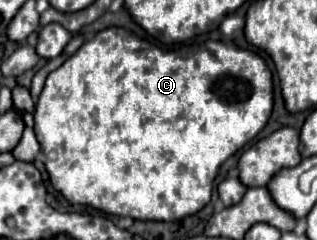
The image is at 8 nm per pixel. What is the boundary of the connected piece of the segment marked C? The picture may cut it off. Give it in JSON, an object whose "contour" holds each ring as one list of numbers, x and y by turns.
{"contour":[[108,28,100,30,94,38,86,40,76,54,72,54,58,70,54,70,44,84,44,90,36,102,34,110,34,132,40,142,42,152,46,154,48,162,48,174,56,190,64,194,64,198,72,204,84,204,98,208,106,214,114,216,132,216,136,220,178,220,190,214,196,214,202,210,210,198,212,198,212,188,214,188,214,178,218,176,218,168,240,148,244,148,262,128,266,126,272,108,274,108,274,86,272,86,272,70,268,68,266,60,254,52,236,46,234,42,220,42,220,40,208,40,202,46,200,54,190,54,186,58,186,52,164,52,156,46,152,46,148,40,138,38,136,34,124,30,124,28]]}

